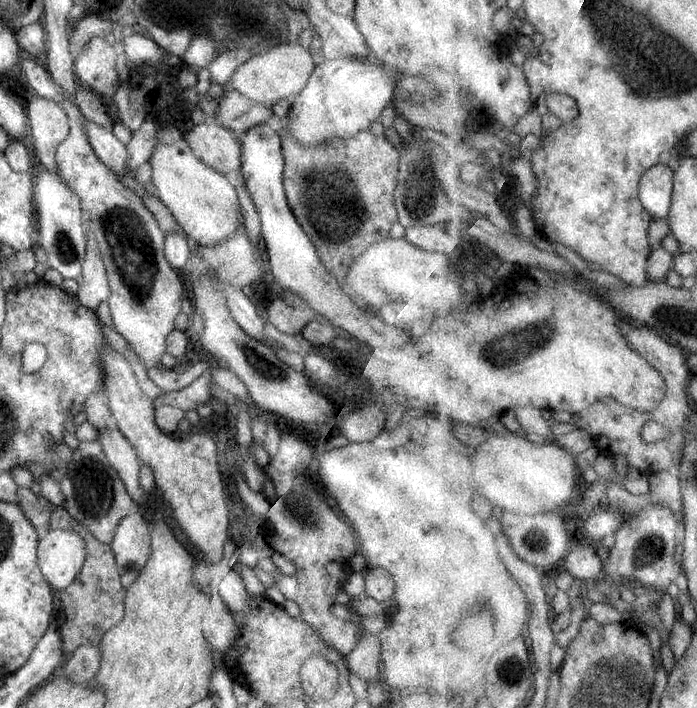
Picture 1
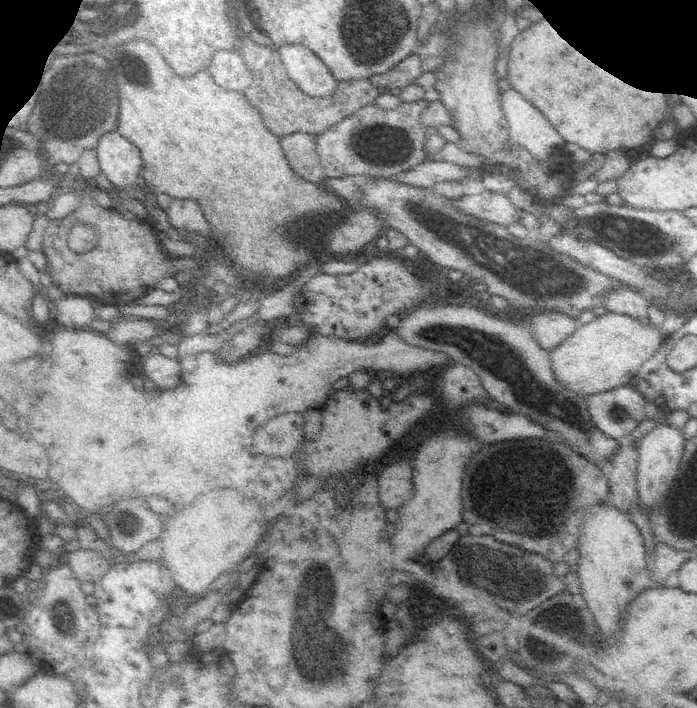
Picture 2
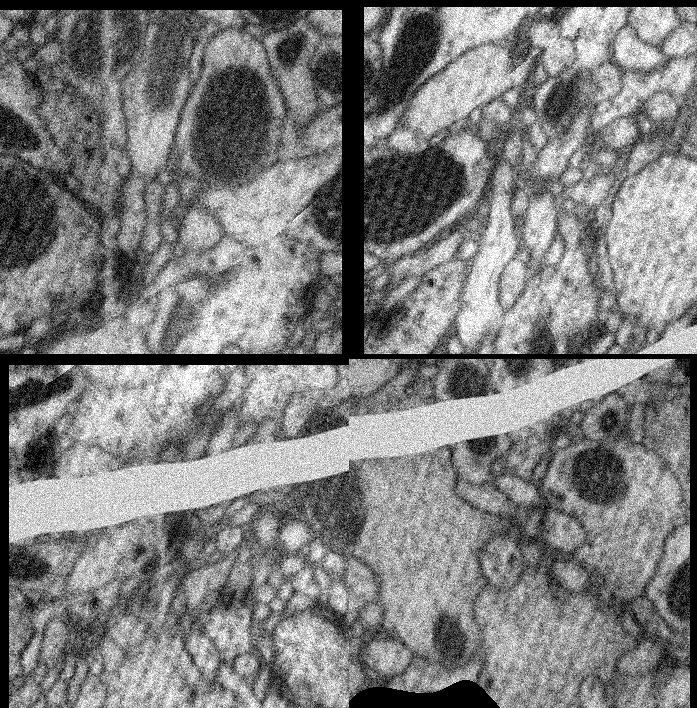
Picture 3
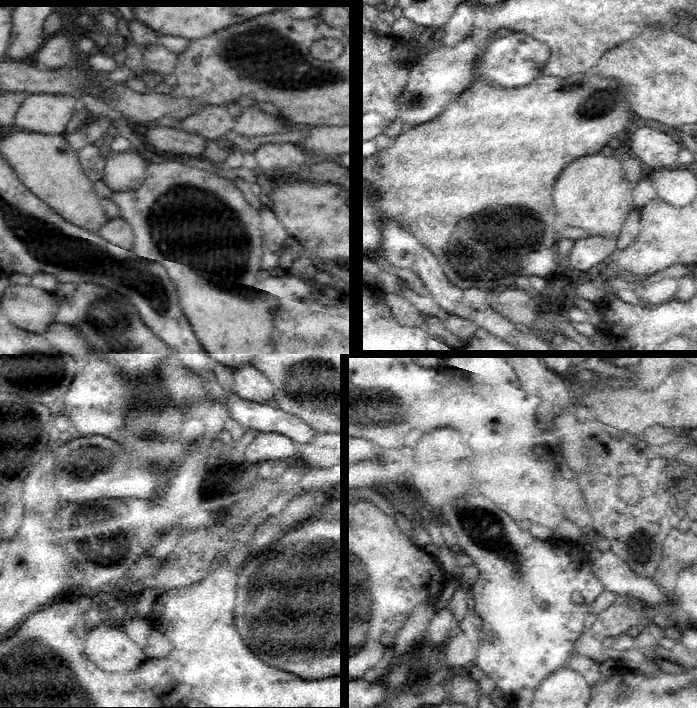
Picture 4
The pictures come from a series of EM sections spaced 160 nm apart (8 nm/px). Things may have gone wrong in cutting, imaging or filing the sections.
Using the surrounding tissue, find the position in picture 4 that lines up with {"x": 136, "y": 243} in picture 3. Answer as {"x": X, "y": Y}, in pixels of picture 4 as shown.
{"x": 307, "y": 455}

